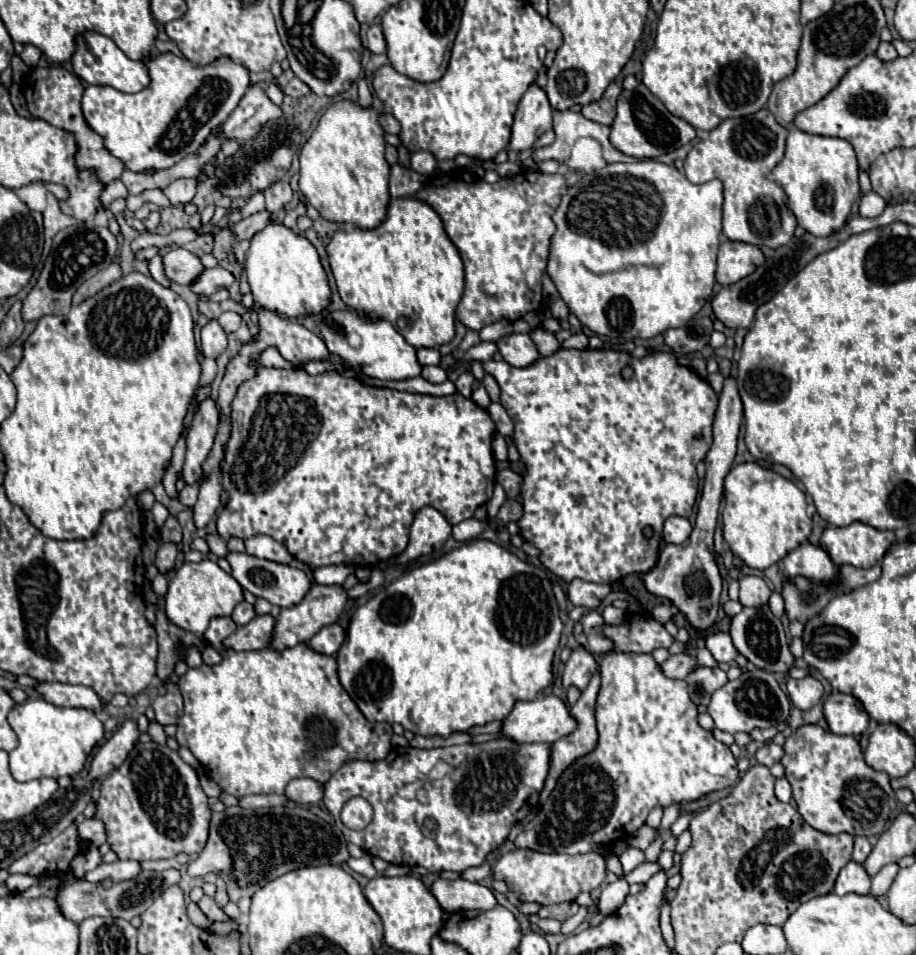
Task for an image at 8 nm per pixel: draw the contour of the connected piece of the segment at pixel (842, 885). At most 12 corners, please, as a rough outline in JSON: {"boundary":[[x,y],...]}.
{"boundary":[[850,861],[838,875],[836,895],[868,895],[870,875]]}

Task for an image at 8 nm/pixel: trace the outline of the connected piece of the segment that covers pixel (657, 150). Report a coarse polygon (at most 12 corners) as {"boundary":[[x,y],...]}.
{"boundary":[[644,85],[622,91],[610,143],[636,159],[696,137]]}

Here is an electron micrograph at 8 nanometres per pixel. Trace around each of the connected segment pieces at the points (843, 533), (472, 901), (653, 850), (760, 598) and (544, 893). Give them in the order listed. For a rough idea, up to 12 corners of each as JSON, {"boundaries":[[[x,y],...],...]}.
{"boundaries":[[[830,525],[820,545],[836,565],[870,569],[892,531]],[[464,879],[430,887],[444,911],[492,909],[494,893]],[[663,832],[644,851],[646,862],[657,860],[663,843],[671,837]],[[760,577],[740,579],[740,603],[762,607],[770,589]],[[512,849],[494,879],[524,901],[574,901],[606,877],[596,851]]]}

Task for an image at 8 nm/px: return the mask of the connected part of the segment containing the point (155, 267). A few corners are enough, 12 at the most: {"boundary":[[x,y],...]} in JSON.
{"boundary":[[160,255],[150,261],[150,275],[170,287]]}

